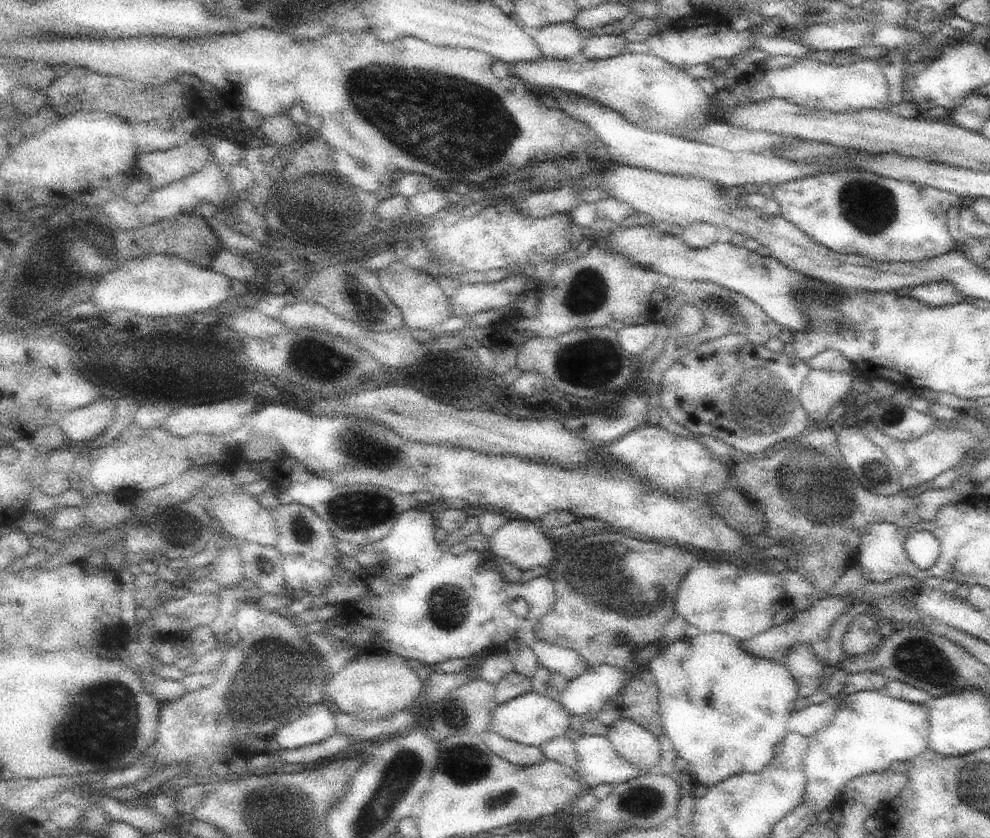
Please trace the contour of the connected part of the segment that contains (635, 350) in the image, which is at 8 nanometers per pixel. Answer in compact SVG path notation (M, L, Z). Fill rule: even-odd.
M651 318L645 325L628 325L619 333L622 348L632 356L640 357L648 347L657 339L658 322Z

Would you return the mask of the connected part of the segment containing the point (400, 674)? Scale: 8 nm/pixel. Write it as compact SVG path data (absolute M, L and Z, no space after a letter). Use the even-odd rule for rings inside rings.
M386 650L362 652L352 657L338 674L328 677L325 694L328 701L338 704L346 714L360 719L382 720L400 710L415 710L423 696L424 682L410 660Z

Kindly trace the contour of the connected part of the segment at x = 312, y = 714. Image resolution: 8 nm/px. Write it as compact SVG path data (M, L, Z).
M324 702L309 706L296 720L283 724L273 736L275 747L297 749L324 742L335 732L334 713Z

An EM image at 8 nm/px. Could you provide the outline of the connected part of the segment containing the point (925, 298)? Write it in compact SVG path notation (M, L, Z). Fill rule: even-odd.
M944 281L915 286L912 288L910 296L920 300L921 303L935 307L953 305L967 300L967 296L961 290L953 287L952 283Z

